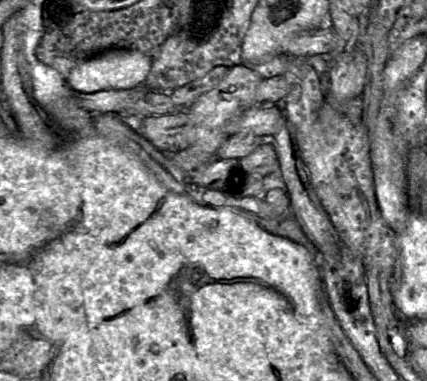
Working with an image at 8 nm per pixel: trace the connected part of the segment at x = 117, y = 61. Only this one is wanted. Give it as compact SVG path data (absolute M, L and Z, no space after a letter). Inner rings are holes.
M114 48L91 57L72 69L66 82L82 93L130 89L142 85L151 68L151 58L138 50Z

